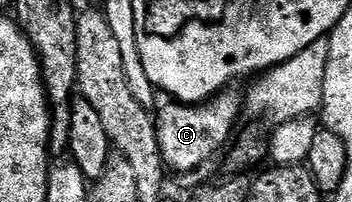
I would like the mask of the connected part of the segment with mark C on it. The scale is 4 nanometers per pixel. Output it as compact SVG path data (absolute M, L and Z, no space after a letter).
M229 87L198 105L168 103L172 105L159 106L154 117L158 147L169 170L177 169L176 173L180 175L199 170L220 148L223 150L229 144L233 136L232 128L235 127L236 120L242 117L242 97L234 90L235 88Z

